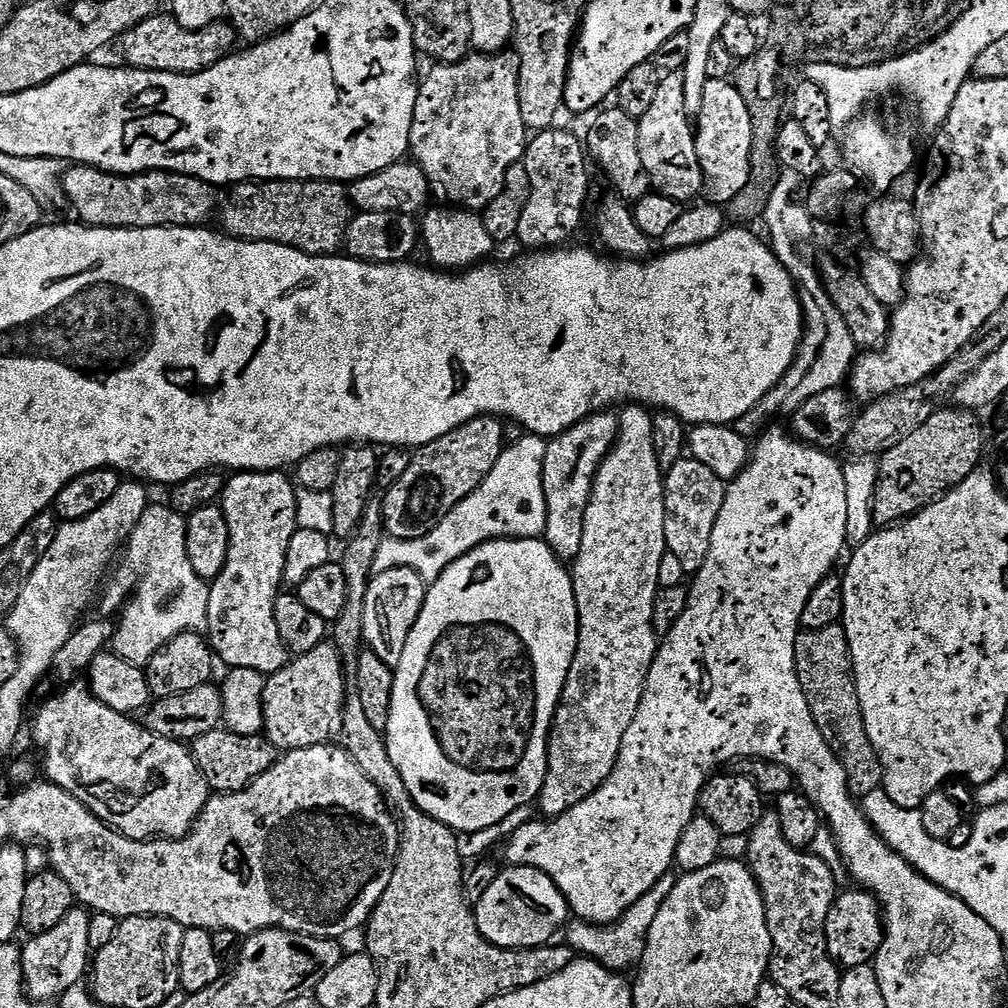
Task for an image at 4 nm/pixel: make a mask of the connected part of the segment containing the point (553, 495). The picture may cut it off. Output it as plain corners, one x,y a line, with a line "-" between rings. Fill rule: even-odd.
566,433
547,441
548,449
544,459
544,498
548,510
548,521
544,527
543,539
547,541
552,552
561,562
568,562
568,552
576,548
576,540
582,540
582,526
584,525
584,511
588,505
588,497
592,494
592,481
596,479
596,472
600,463
596,460
596,450
566,450

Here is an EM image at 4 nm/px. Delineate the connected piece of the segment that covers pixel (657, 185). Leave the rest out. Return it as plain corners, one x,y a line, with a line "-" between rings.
676,70
658,82
654,101
639,117
639,167
648,174
653,191
681,204
691,203
702,192
702,177
698,169
693,127
686,126
683,71

